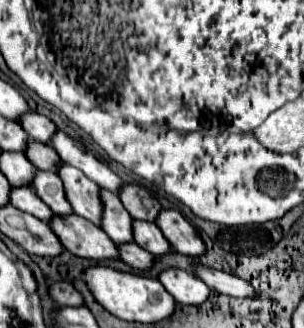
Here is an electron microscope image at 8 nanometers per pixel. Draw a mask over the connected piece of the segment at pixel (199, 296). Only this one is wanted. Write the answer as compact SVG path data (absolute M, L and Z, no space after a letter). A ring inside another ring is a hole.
M176 268L164 270L160 274L160 282L176 298L176 302L188 304L188 306L200 306L212 294L212 290L206 284L202 284L198 276L186 270L176 270Z

